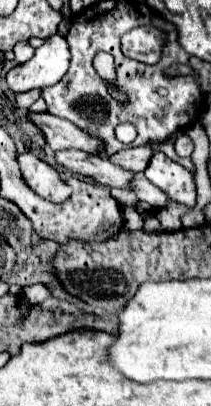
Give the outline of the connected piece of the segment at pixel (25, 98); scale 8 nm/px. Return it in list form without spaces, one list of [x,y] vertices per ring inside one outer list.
[[[40,89],[28,91],[28,93],[18,93],[18,95],[16,95],[16,105],[18,105],[18,107],[30,107],[38,97],[40,97]]]

